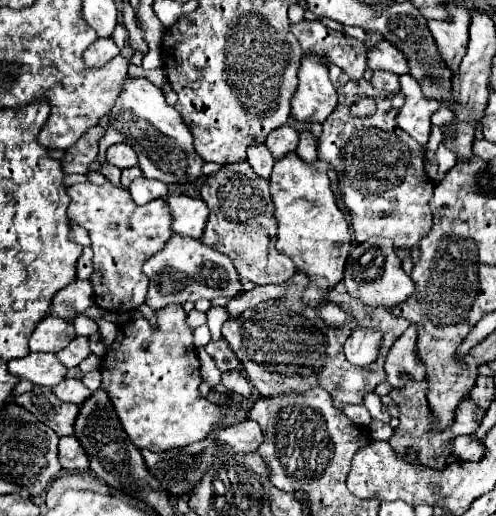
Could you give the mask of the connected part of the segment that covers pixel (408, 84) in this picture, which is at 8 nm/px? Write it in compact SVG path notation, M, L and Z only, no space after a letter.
M410 74L400 76L400 90L406 96L406 104L400 108L398 126L408 132L420 146L426 146L430 138L430 116L440 108L434 100L426 100L418 82Z

